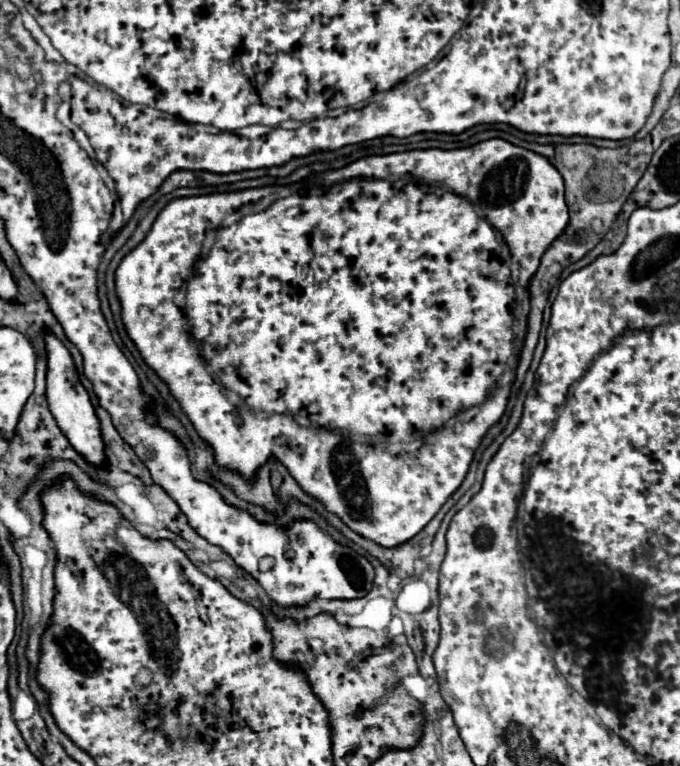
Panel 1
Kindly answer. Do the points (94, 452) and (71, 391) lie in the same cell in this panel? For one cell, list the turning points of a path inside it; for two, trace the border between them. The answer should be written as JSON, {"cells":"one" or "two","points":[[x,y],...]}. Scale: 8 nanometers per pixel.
{"cells":"one","points":[[88,448]]}

